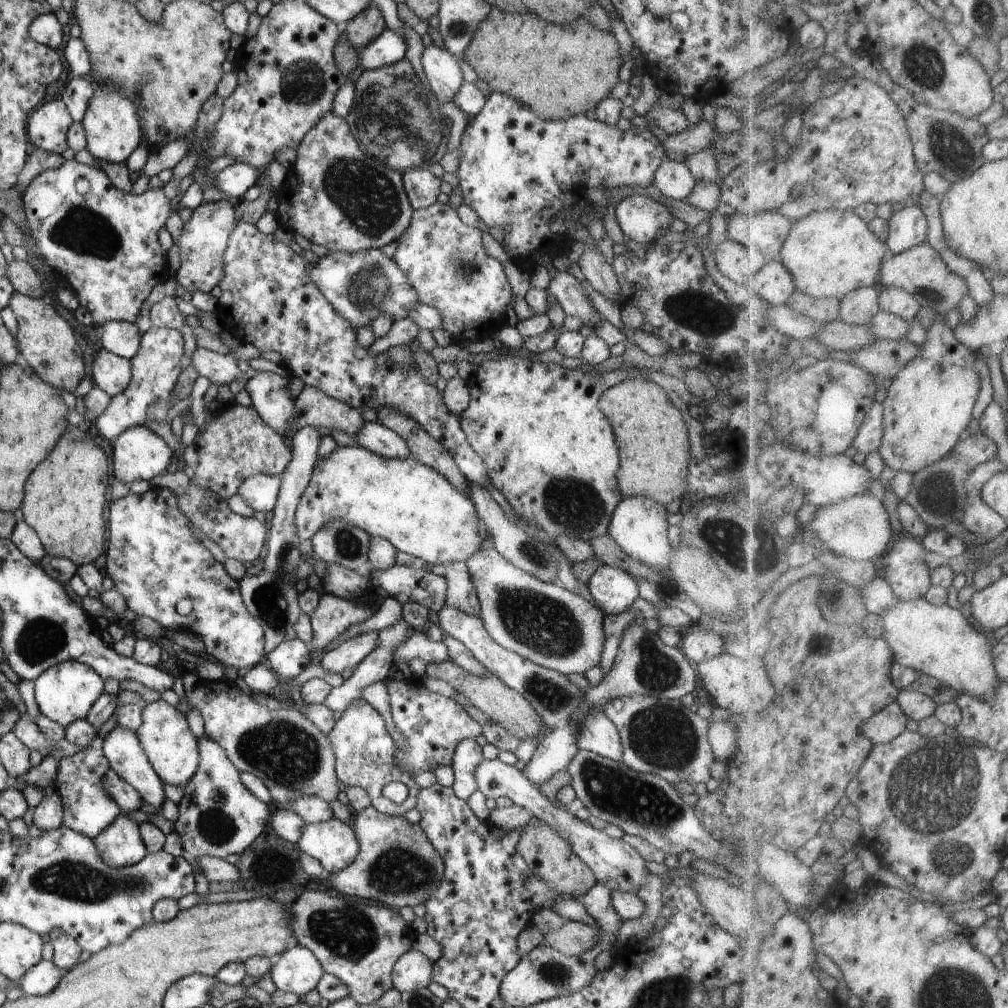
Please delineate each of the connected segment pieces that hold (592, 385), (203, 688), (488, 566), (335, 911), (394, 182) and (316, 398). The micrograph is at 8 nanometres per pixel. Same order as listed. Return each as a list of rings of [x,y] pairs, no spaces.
[[[507,355],[498,358],[498,360],[491,359],[479,364],[476,372],[466,380],[471,399],[469,405],[458,417],[467,441],[476,451],[476,454],[485,462],[489,472],[489,480],[504,494],[504,498],[512,507],[514,514],[522,516],[528,525],[544,530],[554,540],[560,535],[564,535],[590,542],[594,537],[604,536],[607,533],[616,505],[623,499],[623,494],[619,489],[619,482],[617,481],[621,464],[619,446],[616,444],[612,425],[599,409],[599,398],[608,387],[618,384],[622,379],[629,378],[628,374],[630,372],[626,368],[611,373],[589,373],[584,369],[567,369],[556,363],[535,363],[528,359]]]
[[[200,680],[193,692],[179,699],[175,707],[186,716],[190,704],[196,706],[202,714],[205,733],[219,742],[240,773],[255,774],[262,779],[275,802],[286,805],[303,796],[332,802],[343,790],[337,779],[334,749],[327,734],[298,709],[270,710],[254,701],[239,682],[228,680]]]
[[[495,548],[479,550],[467,560],[467,567],[481,604],[482,624],[490,638],[502,648],[519,654],[526,660],[547,669],[555,670],[566,677],[569,674],[584,674],[601,661],[605,643],[604,617],[606,614],[580,595],[568,591],[558,582],[541,581],[525,570],[514,566]]]
[[[304,890],[299,899],[292,904],[289,912],[292,915],[289,927],[295,943],[310,949],[326,973],[333,974],[345,982],[349,988],[349,996],[359,1005],[376,1003],[388,989],[393,988],[393,966],[404,953],[411,950],[417,935],[402,919],[398,910],[380,903],[362,901],[361,898],[334,896],[326,890]]]
[[[332,111],[323,114],[295,150],[296,161],[290,164],[285,180],[274,190],[279,202],[276,219],[280,228],[300,234],[311,243],[320,244],[326,253],[380,249],[390,242],[397,242],[406,232],[414,210],[404,190],[402,175],[385,162],[367,155],[341,116]]]
[[[305,386],[295,398],[293,427],[298,430],[306,425],[324,426],[354,437],[365,423],[360,411],[321,390]]]

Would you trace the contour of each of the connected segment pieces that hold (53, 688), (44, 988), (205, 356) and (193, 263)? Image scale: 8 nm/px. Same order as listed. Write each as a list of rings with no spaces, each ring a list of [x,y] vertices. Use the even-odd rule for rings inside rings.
[[[78,661],[55,664],[35,679],[34,692],[39,711],[64,728],[84,719],[94,702],[105,691],[105,680],[100,674],[91,666]]]
[[[42,959],[26,971],[19,980],[19,987],[25,995],[47,995],[58,986],[63,973],[52,960]]]
[[[199,346],[192,353],[191,365],[196,373],[218,385],[230,384],[241,371],[233,353],[221,355]]]
[[[202,201],[193,210],[192,219],[183,226],[183,234],[178,244],[181,250],[181,265],[174,272],[177,282],[188,292],[210,293],[214,286],[222,282],[224,273],[224,253],[226,252],[229,236],[240,222],[235,206],[221,201]]]

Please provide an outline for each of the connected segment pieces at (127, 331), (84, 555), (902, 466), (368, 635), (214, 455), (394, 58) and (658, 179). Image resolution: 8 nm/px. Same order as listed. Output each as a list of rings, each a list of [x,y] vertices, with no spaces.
[[[110,321],[98,328],[102,347],[108,352],[130,360],[141,343],[140,330],[136,323]]]
[[[70,425],[43,460],[27,478],[23,503],[18,513],[23,521],[34,529],[40,538],[45,553],[51,557],[71,560],[77,567],[96,562],[104,554],[104,504],[108,485],[108,458],[94,441],[94,433],[82,432]]]
[[[940,316],[936,326],[930,330],[930,338],[922,346],[922,354],[915,358],[888,388],[885,404],[885,437],[880,448],[884,462],[897,471],[916,474],[922,469],[946,458],[956,445],[967,435],[966,428],[974,418],[974,408],[982,392],[982,378],[976,370],[977,352],[970,352],[958,335],[946,324],[946,317]]]
[[[367,631],[340,643],[322,658],[320,664],[330,672],[342,674],[347,668],[356,667],[377,645],[377,631]]]
[[[236,402],[224,403],[220,412],[213,414],[206,430],[196,437],[199,466],[190,484],[207,487],[222,498],[232,498],[239,486],[255,474],[280,476],[291,459],[290,439],[272,430],[250,406]]]
[[[388,28],[383,33],[372,39],[365,47],[358,51],[359,64],[364,69],[377,69],[402,60],[407,51],[407,42]]]
[[[666,156],[656,169],[653,185],[666,198],[684,201],[696,183],[693,174],[683,162],[673,161]]]

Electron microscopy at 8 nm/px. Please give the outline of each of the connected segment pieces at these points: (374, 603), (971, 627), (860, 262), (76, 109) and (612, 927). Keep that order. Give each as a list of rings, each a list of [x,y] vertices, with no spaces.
[[[376,586],[374,590],[376,593],[363,597],[339,597],[322,593],[317,609],[309,614],[314,634],[309,644],[310,652],[320,652],[350,626],[374,616],[385,599],[385,594],[378,591]]]
[[[922,597],[901,600],[882,617],[887,628],[884,638],[893,646],[896,662],[938,678],[961,695],[976,695],[979,699],[995,696],[1003,682],[995,661],[996,643],[990,636],[984,636],[961,609],[940,606]]]
[[[832,209],[812,213],[795,223],[779,259],[793,271],[803,293],[821,299],[843,299],[862,287],[883,284],[882,260],[888,248],[889,244],[855,210]]]
[[[74,77],[61,86],[59,97],[67,106],[74,123],[80,123],[94,94],[92,81],[84,77]]]
[[[596,882],[590,890],[581,894],[577,901],[596,919],[598,927],[610,933],[616,933],[624,921],[612,904],[611,891]]]

